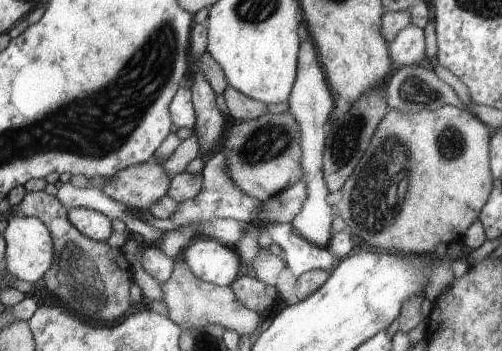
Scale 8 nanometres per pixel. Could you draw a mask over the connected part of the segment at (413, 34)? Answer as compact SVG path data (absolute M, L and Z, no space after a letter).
M410 24L389 43L390 57L398 67L419 64L425 58L425 34L421 27Z

